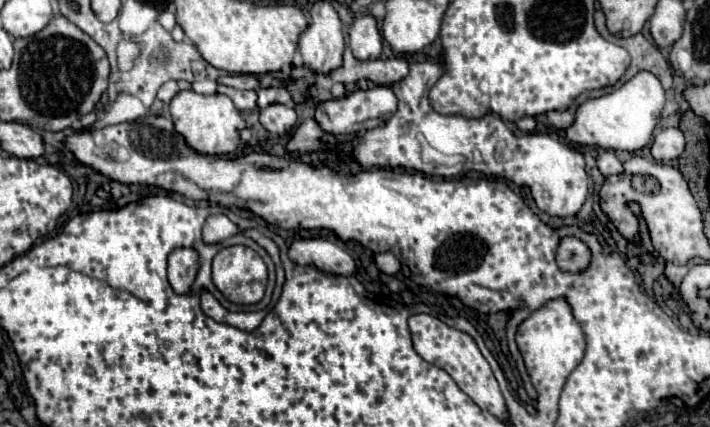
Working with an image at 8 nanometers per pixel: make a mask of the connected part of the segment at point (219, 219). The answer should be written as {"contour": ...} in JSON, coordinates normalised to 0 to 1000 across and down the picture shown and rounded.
{"contour":[[[296,504],[285,536],[290,569],[310,569],[324,550],[332,550],[332,527],[318,504]]]}

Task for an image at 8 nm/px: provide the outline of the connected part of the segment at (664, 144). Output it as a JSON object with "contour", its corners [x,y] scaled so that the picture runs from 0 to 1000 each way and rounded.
{"contour":[[[941,297],[941,302],[924,307],[915,354],[918,354],[924,377],[946,377],[946,372],[961,363],[963,340],[966,340],[963,311],[958,302]]]}

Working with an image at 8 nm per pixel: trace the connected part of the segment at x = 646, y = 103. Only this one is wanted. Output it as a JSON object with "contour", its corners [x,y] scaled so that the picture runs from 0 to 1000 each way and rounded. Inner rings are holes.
{"contour":[[[901,166],[873,208],[823,237],[811,255],[808,288],[797,302],[797,321],[806,335],[848,344],[859,354],[899,354],[913,340],[935,255],[935,237],[935,208],[924,176],[915,166]]]}

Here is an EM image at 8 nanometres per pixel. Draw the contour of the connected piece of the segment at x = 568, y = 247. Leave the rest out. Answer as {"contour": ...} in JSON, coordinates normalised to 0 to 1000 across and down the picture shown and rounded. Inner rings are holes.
{"contour":[[[794,560],[786,578],[783,611],[793,635],[820,635],[831,616],[831,588],[814,560]]]}

